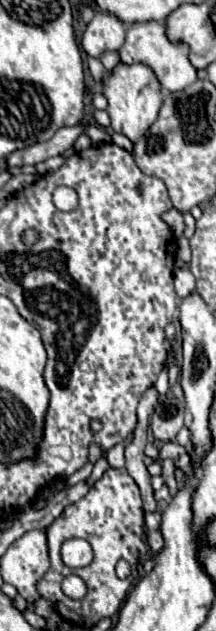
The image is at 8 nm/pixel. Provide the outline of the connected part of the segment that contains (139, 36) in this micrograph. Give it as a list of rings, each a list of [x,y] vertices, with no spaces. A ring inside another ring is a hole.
[[[150,21],[150,23],[130,25],[126,31],[126,43],[120,49],[120,59],[124,65],[132,65],[132,63],[148,65],[154,71],[154,75],[158,77],[160,87],[170,93],[182,91],[184,87],[188,87],[196,81],[196,69],[188,61],[188,47],[170,43],[164,33],[164,23]]]

